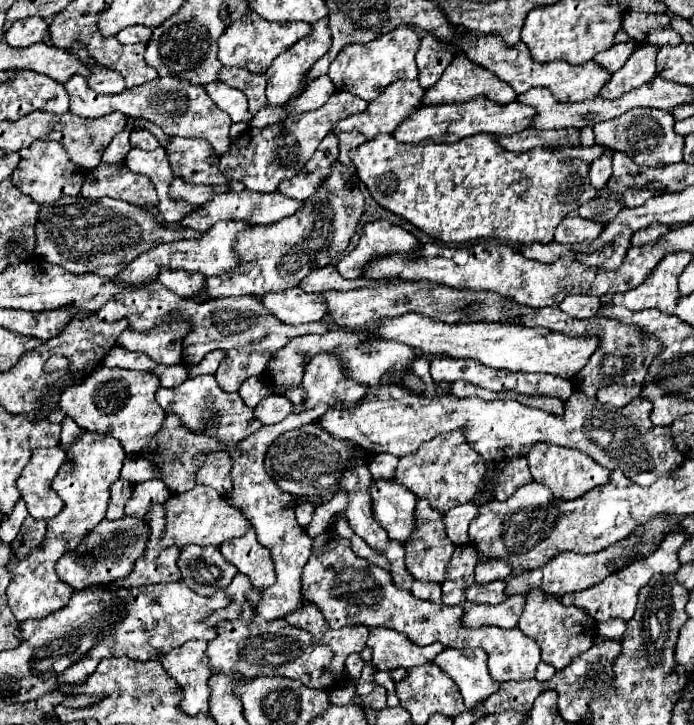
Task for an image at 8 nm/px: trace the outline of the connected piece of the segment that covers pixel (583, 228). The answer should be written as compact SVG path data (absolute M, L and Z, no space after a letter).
M565 217L555 231L557 243L591 243L599 237L603 225L583 217Z

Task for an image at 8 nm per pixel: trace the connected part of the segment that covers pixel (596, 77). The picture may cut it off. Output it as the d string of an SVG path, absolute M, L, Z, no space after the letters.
M467 33L463 39L453 43L455 51L465 53L469 59L473 59L477 65L489 69L495 73L499 79L509 83L517 93L523 93L531 87L547 87L557 101L587 101L599 97L599 91L603 85L609 83L611 73L603 71L599 63L587 61L583 65L569 65L565 61L553 61L547 65L541 65L531 59L527 45L519 43L517 47L509 49L505 43L499 39L499 35L479 35L479 33Z

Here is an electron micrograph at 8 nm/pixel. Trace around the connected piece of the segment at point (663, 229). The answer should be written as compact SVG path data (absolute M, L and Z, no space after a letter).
M649 225L649 227L645 227L645 229L635 231L633 237L631 237L631 243L637 245L637 247L641 247L641 245L645 245L645 243L651 243L651 241L659 239L659 237L665 235L667 231L669 231L667 225Z

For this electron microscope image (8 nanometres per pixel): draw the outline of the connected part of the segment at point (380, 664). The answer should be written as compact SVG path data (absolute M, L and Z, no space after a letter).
M387 627L371 629L367 645L373 649L373 663L379 671L393 671L397 667L411 669L417 665L431 663L439 651L443 651L441 643L431 643L419 647L407 639L407 635L391 631Z

